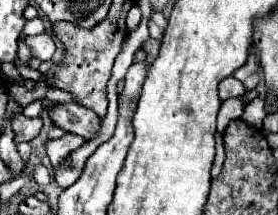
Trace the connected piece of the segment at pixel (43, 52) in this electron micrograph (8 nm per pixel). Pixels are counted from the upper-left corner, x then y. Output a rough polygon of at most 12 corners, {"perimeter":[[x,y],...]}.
{"perimeter":[[48,34],[24,40],[38,60],[54,56],[54,42]]}

